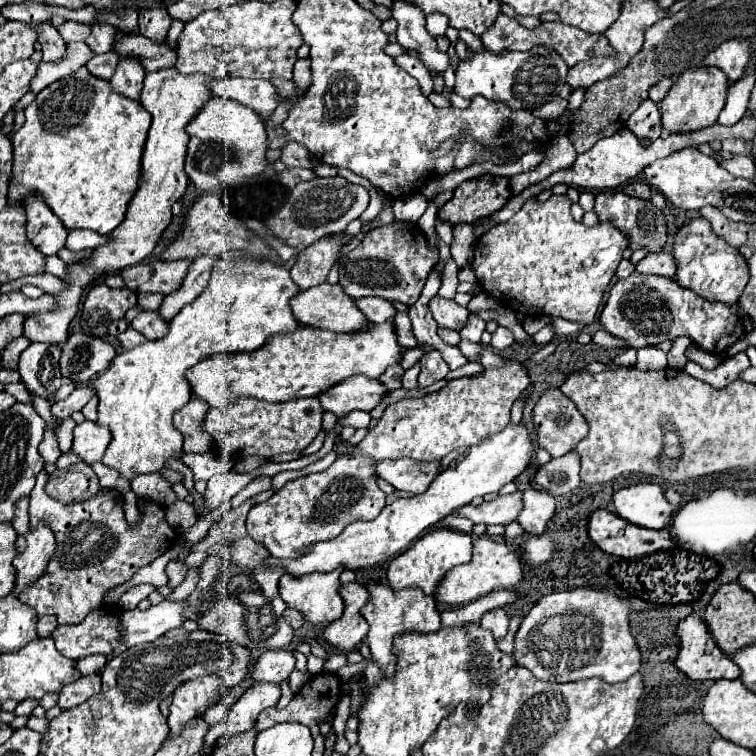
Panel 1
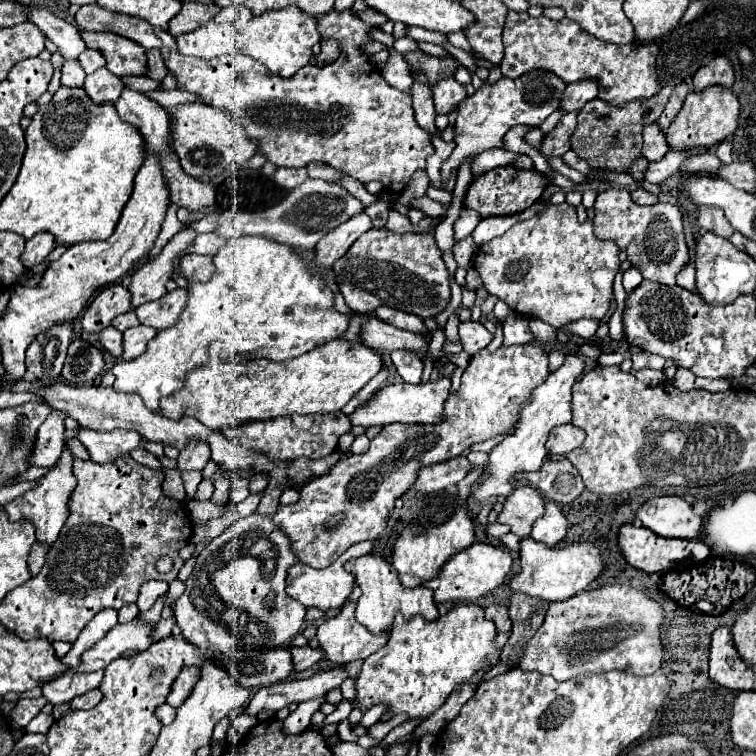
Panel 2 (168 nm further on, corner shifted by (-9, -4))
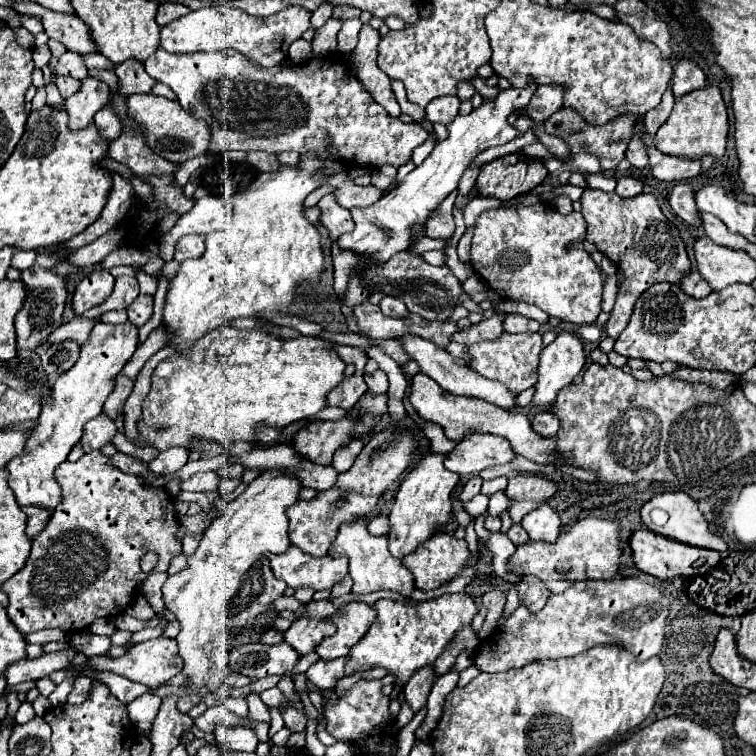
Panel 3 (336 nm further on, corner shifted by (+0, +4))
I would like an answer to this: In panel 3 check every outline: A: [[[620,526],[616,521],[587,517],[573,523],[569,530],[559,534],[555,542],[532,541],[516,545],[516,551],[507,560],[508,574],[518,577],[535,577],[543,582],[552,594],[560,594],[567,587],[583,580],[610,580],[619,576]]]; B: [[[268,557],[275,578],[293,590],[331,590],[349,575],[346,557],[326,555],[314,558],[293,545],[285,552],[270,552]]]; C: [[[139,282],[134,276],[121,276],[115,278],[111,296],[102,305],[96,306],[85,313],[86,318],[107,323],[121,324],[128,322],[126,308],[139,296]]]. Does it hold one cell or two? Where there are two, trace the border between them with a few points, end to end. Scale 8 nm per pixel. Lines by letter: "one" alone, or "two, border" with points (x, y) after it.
A: one
B: one
C: two, border (125, 309), (118, 308), (104, 311), (97, 318), (98, 320)

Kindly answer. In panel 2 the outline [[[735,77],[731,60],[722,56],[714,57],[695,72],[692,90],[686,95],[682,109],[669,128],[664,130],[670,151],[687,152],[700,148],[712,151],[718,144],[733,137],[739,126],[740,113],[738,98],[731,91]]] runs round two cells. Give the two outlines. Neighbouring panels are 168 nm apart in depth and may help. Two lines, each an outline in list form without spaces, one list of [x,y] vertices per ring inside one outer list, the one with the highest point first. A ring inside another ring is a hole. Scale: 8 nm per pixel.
[[[717,56],[695,72],[692,91],[701,92],[701,90],[714,85],[731,89],[735,77],[736,71],[733,65],[731,65],[731,60],[726,57]]]
[[[714,85],[701,92],[691,90],[686,95],[682,109],[675,120],[667,130],[664,130],[670,151],[687,152],[687,150],[700,148],[714,150],[718,144],[731,139],[736,133],[739,126],[739,113],[740,103],[731,89]]]

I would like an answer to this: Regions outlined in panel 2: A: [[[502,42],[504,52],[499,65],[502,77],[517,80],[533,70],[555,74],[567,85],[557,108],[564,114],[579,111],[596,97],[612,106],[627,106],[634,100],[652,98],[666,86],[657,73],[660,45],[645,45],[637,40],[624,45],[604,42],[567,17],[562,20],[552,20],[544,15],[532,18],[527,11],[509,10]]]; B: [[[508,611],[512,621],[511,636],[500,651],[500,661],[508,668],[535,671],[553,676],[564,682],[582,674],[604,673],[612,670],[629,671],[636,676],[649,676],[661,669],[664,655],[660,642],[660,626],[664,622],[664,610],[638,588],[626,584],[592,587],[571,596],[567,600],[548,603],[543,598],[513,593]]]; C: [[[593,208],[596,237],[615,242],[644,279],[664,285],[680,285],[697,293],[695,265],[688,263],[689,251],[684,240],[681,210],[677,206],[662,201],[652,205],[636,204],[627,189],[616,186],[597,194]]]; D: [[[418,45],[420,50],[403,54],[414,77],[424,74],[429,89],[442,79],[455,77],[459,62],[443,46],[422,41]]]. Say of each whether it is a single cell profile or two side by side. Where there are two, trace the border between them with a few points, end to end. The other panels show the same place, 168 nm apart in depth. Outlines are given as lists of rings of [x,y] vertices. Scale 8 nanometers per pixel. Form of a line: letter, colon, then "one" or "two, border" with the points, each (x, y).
A: two, border (567, 85), (572, 81), (593, 78), (597, 82), (597, 96)
B: two, border (549, 603), (543, 622), (524, 643), (519, 653), (517, 666)
C: two, border (688, 264), (676, 275), (677, 284)
D: two, border (419, 50), (440, 57), (449, 55)

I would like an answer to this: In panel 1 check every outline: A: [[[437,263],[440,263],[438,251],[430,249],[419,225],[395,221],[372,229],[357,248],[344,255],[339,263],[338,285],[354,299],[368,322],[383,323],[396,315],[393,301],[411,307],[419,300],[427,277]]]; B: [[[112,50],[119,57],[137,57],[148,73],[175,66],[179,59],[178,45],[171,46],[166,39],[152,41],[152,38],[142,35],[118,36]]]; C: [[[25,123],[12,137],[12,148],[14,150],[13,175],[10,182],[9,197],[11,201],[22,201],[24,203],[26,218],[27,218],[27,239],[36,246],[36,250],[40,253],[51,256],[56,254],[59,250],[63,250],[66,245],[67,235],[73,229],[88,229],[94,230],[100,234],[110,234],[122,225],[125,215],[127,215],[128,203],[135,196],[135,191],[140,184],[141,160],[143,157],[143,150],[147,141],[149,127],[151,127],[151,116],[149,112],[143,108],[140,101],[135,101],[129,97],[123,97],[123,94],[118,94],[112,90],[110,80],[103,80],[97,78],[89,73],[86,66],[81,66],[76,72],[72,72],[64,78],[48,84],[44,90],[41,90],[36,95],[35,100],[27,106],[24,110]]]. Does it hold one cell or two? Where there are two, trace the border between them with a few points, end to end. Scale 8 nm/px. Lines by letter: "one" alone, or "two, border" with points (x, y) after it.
A: two, border (354, 299), (361, 296), (378, 296), (391, 303)
B: one
C: two, border (23, 202), (35, 190), (69, 230)

